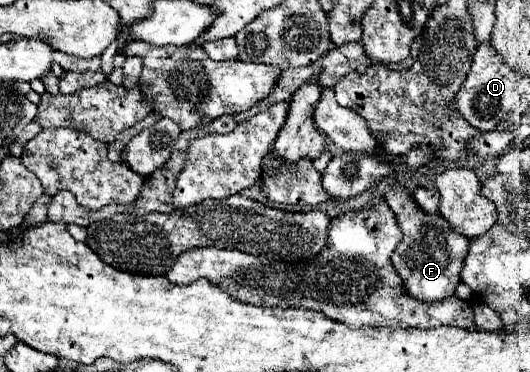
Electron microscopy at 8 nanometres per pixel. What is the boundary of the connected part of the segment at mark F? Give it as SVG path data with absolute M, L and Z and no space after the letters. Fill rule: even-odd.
M392 184L386 190L386 202L396 214L396 222L404 234L402 242L390 256L394 270L402 278L404 292L420 302L440 302L444 298L450 298L460 282L460 270L470 240L466 240L462 234L452 232L442 216L424 212L416 204L408 188L402 184Z

